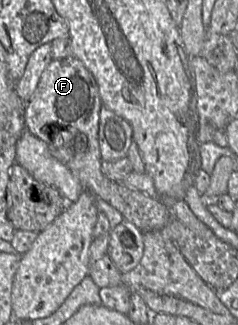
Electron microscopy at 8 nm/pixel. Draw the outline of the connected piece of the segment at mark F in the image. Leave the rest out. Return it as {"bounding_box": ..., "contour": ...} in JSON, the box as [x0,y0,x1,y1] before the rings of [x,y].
{"bounding_box":[24,56,171,232],"contour":[[[70,56],[63,59],[52,59],[44,69],[33,95],[29,101],[26,102],[24,113],[25,128],[37,138],[38,135],[42,136],[44,132],[53,132],[52,125],[54,125],[54,123],[67,129],[68,132],[64,132],[63,135],[58,135],[58,139],[51,141],[59,141],[60,144],[63,142],[64,144],[68,144],[69,148],[71,148],[71,140],[74,141],[74,156],[70,157],[66,166],[79,181],[84,191],[89,191],[96,198],[103,199],[109,203],[122,214],[124,220],[130,221],[142,232],[161,230],[171,219],[171,212],[161,199],[152,198],[139,190],[129,189],[124,185],[111,181],[102,172],[102,158],[98,139],[99,116],[102,106],[103,103],[97,83],[91,72],[78,58]]]}

